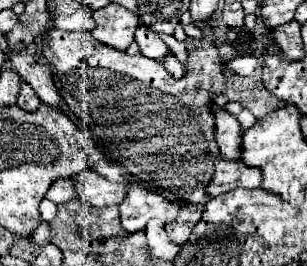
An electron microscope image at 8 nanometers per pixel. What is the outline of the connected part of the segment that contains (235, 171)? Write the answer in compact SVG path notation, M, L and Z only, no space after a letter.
M216 160L216 172L208 186L210 196L220 196L236 188L258 188L262 172L246 166L242 160Z

